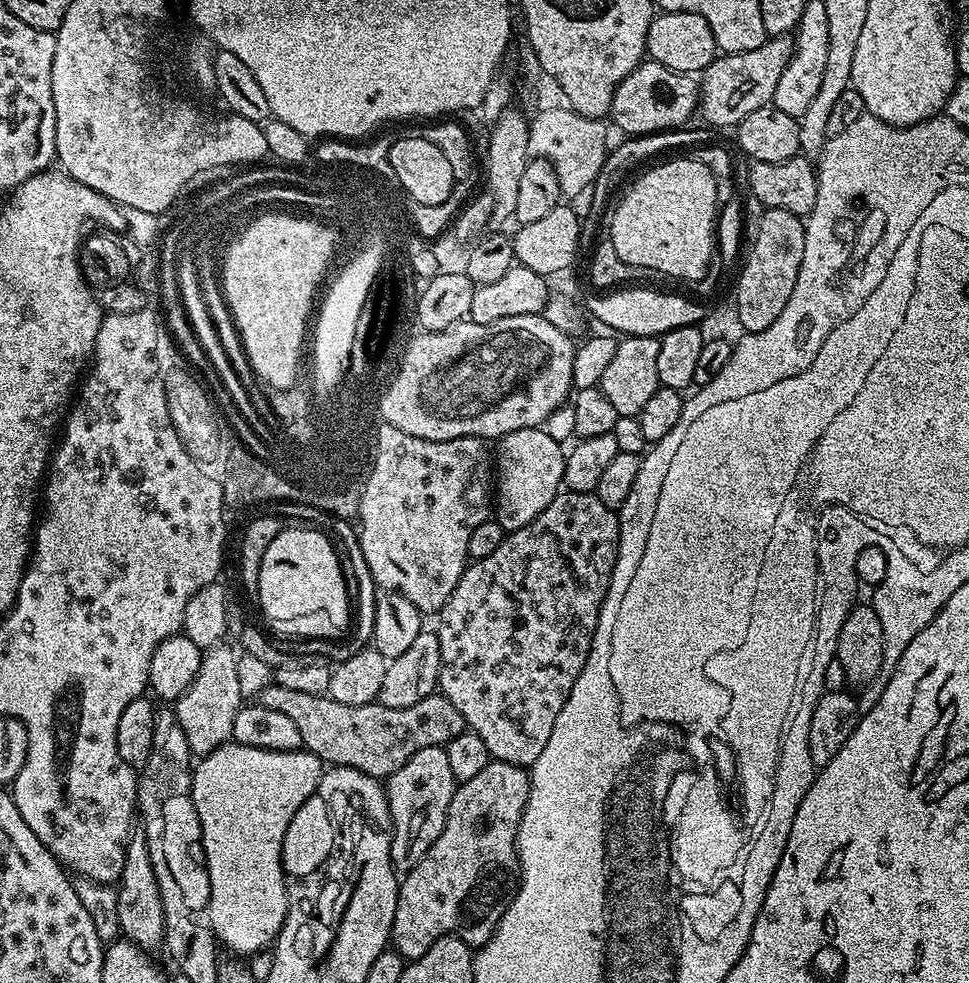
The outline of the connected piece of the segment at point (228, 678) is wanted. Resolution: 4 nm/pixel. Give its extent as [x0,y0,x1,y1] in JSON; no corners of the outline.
[174,642,242,758]

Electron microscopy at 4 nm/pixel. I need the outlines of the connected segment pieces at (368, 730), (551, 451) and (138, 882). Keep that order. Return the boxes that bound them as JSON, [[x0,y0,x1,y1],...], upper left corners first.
[[258,682,466,778],[494,427,566,533],[118,832,165,952]]

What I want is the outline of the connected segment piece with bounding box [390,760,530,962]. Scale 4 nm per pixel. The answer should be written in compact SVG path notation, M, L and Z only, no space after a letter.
M492 760L486 770L457 787L446 814L446 826L442 834L438 834L438 842L434 842L422 862L399 881L400 893L396 899L390 944L405 961L422 958L422 954L426 954L426 950L443 936L456 936L470 946L483 946L495 934L500 919L516 896L520 875L516 835L528 801L529 783L529 773L521 765Z

